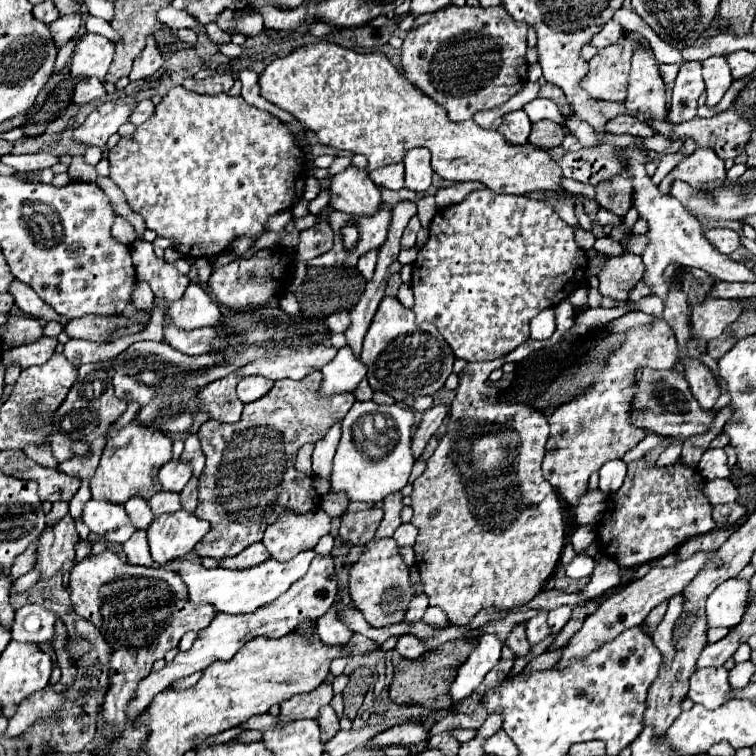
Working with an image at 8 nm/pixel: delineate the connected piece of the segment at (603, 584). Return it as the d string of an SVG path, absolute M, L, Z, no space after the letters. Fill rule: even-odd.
M597 554L595 556L597 560L597 568L593 570L593 578L591 582L585 586L585 590L581 590L579 594L587 594L589 598L595 598L597 594L603 594L611 588L617 588L621 584L621 576L619 576L619 566L607 558L607 556L601 556Z

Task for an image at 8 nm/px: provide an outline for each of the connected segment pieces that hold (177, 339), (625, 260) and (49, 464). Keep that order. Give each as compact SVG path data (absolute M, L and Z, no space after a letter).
M167 324L163 328L163 334L169 346L175 346L175 350L189 354L189 356L205 354L217 336L217 332L211 328L197 328L197 330L187 332L187 330L179 330L173 324Z
M625 252L619 258L609 258L599 276L599 292L615 302L627 302L629 290L643 278L641 256Z
M48 443L42 444L41 446L30 444L23 452L28 458L31 458L40 466L53 469L59 466L59 462L52 455Z

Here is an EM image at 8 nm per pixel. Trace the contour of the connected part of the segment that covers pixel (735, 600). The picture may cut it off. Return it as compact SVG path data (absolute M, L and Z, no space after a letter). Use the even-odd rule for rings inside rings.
M725 580L707 598L707 624L735 628L747 608L749 580Z

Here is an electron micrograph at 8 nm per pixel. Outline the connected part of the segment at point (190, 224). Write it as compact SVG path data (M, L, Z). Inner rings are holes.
M183 86L171 88L169 94L157 104L155 116L149 118L145 124L141 124L133 136L129 136L123 142L119 142L109 152L107 160L111 164L111 180L125 192L129 206L145 218L149 230L155 230L157 236L169 238L173 242L173 246L183 256L187 256L187 258L211 258L211 256L221 254L225 248L231 246L233 240L237 240L241 236L261 236L261 234L265 234L265 222L267 222L267 218L271 214L281 212L281 210L293 208L303 198L305 180L307 180L307 162L305 162L305 156L303 156L301 148L295 144L293 136L289 134L289 126L287 124L283 124L281 120L277 120L273 114L247 104L241 96L233 98L229 94L219 94L219 96L197 94L197 92L185 90Z

